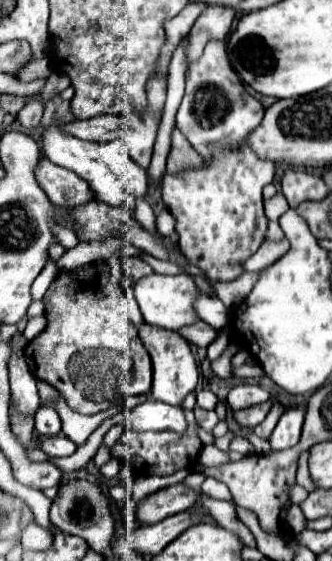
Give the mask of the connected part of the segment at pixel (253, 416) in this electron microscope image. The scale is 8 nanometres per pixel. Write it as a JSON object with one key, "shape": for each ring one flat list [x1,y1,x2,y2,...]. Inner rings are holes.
{"shape":[[266,401,266,403,260,403,260,405,252,405,252,407,246,407,244,411,234,411,234,421,246,429,254,429,258,423,264,421,266,413,270,411,272,403]]}

